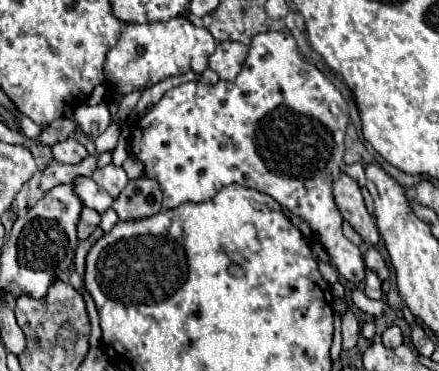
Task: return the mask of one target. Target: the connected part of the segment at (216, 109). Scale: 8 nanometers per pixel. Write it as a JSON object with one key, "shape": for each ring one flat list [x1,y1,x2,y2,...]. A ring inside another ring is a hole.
{"shape":[[264,32,264,34,256,34,252,38,248,58,242,64,242,70,240,70,240,74,234,80,218,80,216,84,206,84,202,80,194,80,194,82,186,82,186,84,180,84,180,86,168,90,160,98,158,104,154,104,142,118,138,118,132,124,132,130,130,130,130,150,132,150,132,156,138,158,144,164,144,176,150,178,150,180,156,180,160,184,162,194,164,194,164,202,162,202,164,208,176,208,176,206,180,206,184,202,206,202,206,200,214,198,224,186,230,186,230,184,242,184,246,188,254,188,258,192,270,194,284,208,288,208,290,212,298,214,304,222,308,222,312,234,316,234,316,238,322,242,322,246,330,254,332,264,336,264,340,274,346,280,350,280,352,284,358,284,364,278,364,270,366,270,364,260,362,260,362,252,360,252,358,246,354,246,342,234,342,214,340,214,340,210,338,210,338,206,334,202,334,194,332,194,332,182,340,176,340,166,344,164,342,156,344,156,346,124,348,124,348,106,346,106,342,94,338,92,338,88,330,82,330,78,324,72,320,72,312,62,302,58,302,54,300,54,300,50,296,46,294,36,290,36,286,32]]}

